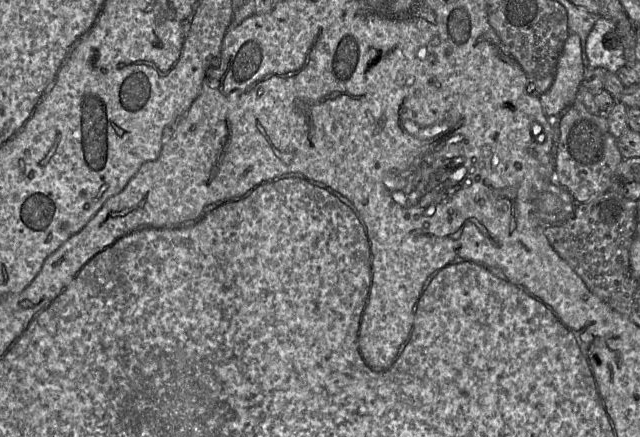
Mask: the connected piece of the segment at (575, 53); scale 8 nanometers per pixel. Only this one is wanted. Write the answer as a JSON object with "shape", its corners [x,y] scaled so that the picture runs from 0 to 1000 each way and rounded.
{"shape":[[[889,78],[872,135],[870,160],[861,199],[844,217],[850,261],[869,272],[898,231],[913,174],[906,87]]]}

